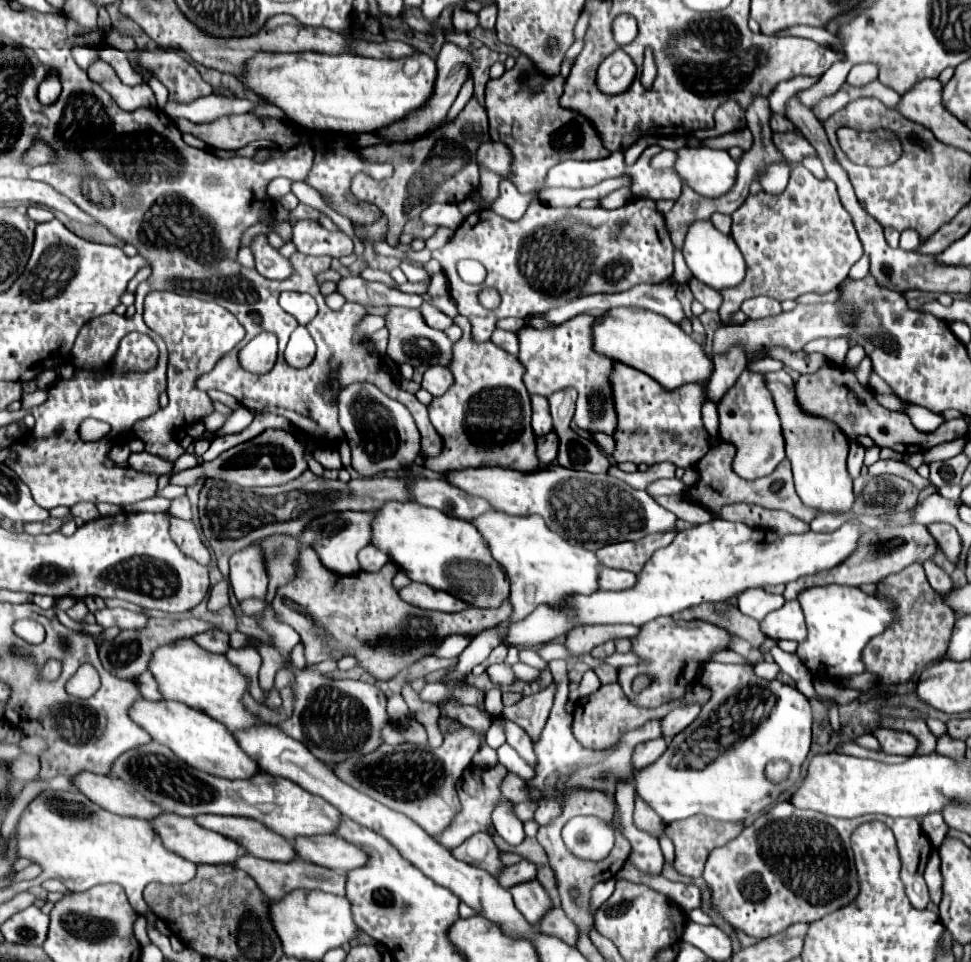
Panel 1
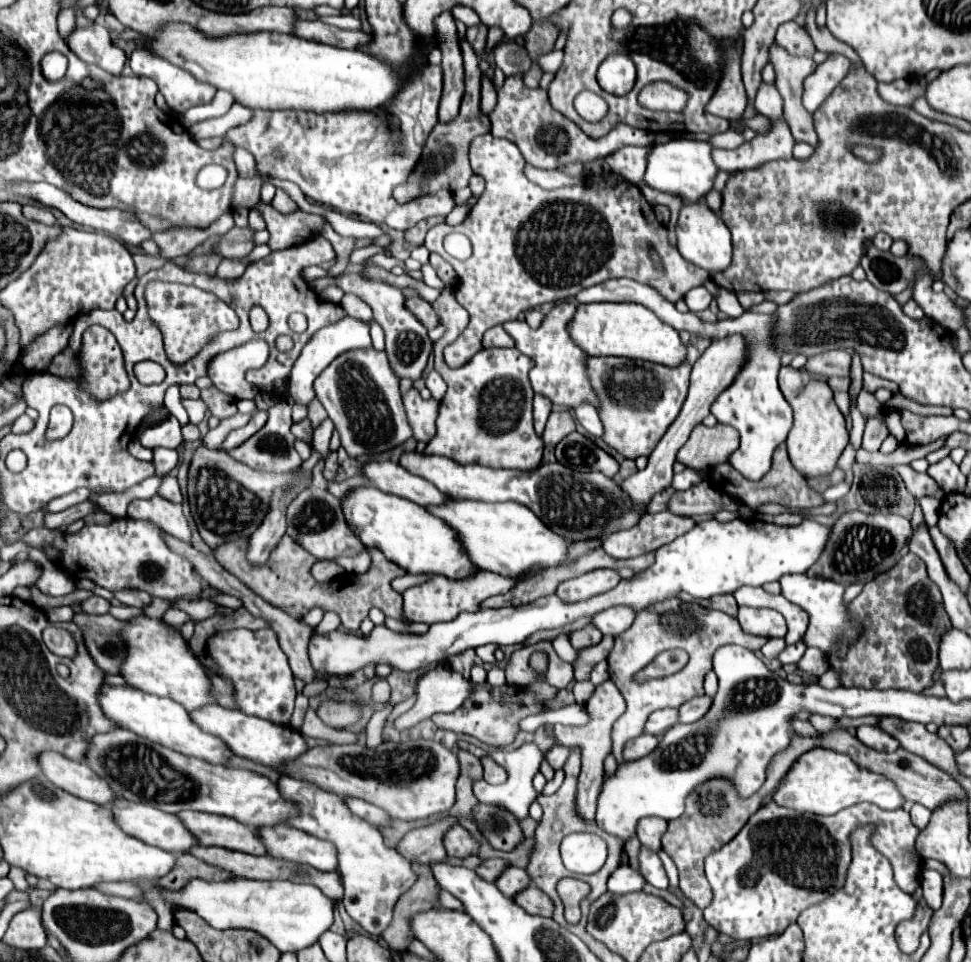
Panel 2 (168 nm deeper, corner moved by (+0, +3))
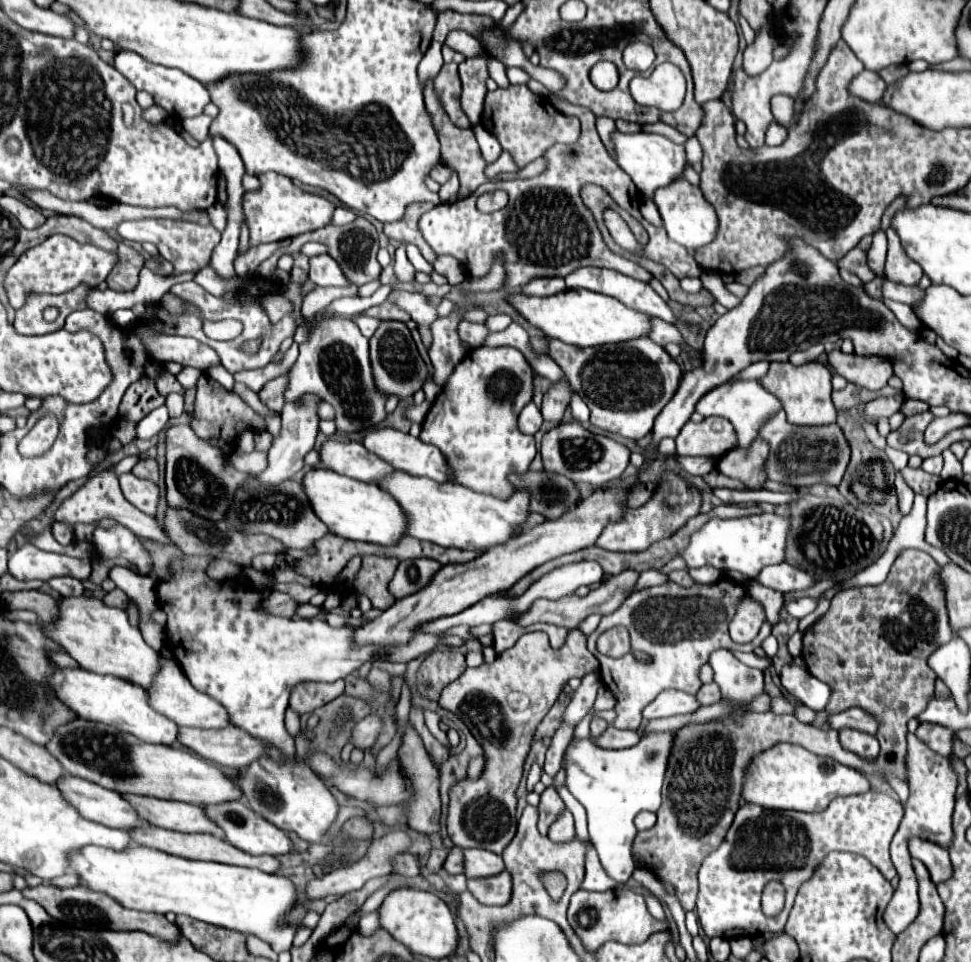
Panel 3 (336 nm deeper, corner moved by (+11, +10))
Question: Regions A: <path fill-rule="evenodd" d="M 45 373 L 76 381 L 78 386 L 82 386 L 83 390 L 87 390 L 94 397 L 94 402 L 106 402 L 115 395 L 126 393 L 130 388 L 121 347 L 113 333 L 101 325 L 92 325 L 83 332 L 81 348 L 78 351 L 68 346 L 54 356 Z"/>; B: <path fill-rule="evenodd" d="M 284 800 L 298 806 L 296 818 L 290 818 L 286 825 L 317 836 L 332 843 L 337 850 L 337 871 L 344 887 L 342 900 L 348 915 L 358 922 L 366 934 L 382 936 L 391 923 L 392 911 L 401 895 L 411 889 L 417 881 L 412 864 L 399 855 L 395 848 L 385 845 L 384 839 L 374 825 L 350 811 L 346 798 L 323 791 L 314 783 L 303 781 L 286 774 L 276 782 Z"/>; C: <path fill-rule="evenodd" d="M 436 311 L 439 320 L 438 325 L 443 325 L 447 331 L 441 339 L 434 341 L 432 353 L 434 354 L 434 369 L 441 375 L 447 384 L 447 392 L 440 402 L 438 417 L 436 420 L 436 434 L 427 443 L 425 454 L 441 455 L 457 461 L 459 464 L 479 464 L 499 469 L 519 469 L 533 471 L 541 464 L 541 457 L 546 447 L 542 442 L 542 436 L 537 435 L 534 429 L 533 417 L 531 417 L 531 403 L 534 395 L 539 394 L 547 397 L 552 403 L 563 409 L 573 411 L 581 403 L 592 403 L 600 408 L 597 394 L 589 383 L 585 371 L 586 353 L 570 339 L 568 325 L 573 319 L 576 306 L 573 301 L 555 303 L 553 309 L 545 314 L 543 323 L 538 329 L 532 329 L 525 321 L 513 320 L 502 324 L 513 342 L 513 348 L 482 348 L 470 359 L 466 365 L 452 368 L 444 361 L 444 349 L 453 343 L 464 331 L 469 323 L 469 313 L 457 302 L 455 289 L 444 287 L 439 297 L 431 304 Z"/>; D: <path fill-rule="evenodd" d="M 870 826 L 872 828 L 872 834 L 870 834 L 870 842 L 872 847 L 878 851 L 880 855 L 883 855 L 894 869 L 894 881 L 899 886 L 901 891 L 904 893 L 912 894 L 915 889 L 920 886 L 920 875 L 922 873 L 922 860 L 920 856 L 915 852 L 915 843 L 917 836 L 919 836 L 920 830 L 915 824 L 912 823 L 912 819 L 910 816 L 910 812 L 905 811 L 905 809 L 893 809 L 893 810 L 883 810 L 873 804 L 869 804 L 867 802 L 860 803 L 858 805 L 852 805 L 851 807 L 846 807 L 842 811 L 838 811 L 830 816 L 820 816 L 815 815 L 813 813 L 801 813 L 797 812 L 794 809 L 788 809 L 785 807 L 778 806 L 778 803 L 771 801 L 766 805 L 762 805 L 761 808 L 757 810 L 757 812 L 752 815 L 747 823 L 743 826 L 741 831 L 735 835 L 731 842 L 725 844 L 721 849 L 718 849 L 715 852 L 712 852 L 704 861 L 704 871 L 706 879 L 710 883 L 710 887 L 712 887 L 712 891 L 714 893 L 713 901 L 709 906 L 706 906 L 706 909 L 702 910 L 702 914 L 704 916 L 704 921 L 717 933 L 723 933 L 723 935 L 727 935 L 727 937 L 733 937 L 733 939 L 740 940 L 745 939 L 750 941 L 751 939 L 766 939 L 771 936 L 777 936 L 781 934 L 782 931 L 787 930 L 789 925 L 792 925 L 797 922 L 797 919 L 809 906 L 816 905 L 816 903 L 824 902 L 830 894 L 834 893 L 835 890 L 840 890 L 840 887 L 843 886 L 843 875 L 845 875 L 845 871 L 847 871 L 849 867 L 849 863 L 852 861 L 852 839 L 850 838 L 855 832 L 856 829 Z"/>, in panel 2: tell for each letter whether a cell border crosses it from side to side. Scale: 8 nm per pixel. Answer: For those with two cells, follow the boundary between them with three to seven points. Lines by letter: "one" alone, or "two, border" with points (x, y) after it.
A: one
B: one
C: two, border (514, 347), (533, 361), (528, 378), (535, 394)
D: one

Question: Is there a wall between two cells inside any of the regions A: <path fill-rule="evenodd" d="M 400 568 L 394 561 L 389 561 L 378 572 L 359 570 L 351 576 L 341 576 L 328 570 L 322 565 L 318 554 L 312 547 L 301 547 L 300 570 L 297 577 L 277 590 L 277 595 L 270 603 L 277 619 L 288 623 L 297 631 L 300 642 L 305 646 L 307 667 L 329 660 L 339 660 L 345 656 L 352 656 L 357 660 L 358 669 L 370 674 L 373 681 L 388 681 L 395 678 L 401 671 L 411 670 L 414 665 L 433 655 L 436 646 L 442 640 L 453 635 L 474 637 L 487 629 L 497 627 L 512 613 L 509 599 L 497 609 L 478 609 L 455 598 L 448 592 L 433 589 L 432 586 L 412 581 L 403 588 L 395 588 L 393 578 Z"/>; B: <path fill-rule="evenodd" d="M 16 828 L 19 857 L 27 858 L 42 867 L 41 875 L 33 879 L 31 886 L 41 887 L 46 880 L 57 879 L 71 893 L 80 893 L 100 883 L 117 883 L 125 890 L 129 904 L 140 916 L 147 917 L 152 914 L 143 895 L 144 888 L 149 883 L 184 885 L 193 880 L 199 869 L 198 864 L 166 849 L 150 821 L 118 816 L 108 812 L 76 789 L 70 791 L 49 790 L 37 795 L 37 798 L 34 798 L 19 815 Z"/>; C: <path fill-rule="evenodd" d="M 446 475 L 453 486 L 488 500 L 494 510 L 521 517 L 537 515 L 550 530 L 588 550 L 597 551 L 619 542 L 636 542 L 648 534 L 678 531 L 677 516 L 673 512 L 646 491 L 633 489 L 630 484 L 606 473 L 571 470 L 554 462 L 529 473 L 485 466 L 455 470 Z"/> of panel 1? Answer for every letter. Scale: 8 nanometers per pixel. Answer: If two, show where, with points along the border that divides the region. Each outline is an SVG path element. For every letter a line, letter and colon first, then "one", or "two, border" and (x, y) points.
A: two, border (398, 589), (398, 595), (404, 601), (424, 609), (451, 612), (459, 611), (468, 606)
B: one
C: one

